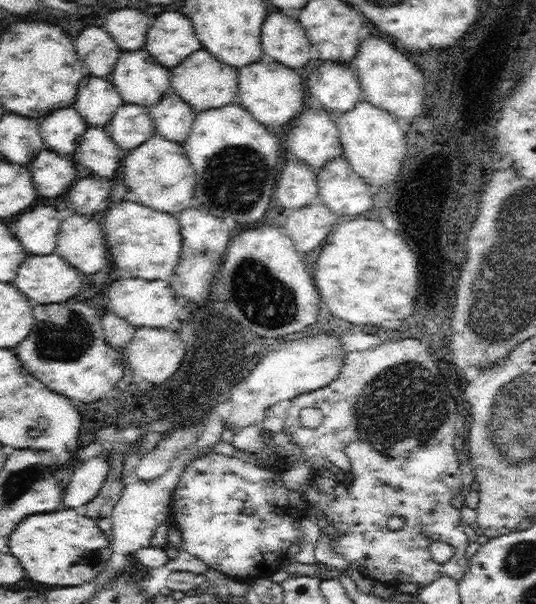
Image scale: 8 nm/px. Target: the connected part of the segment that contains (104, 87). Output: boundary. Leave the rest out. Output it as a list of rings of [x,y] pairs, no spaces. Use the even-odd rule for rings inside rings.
[[[91,72],[80,78],[73,106],[87,119],[89,125],[109,125],[112,114],[125,104],[112,79]]]

